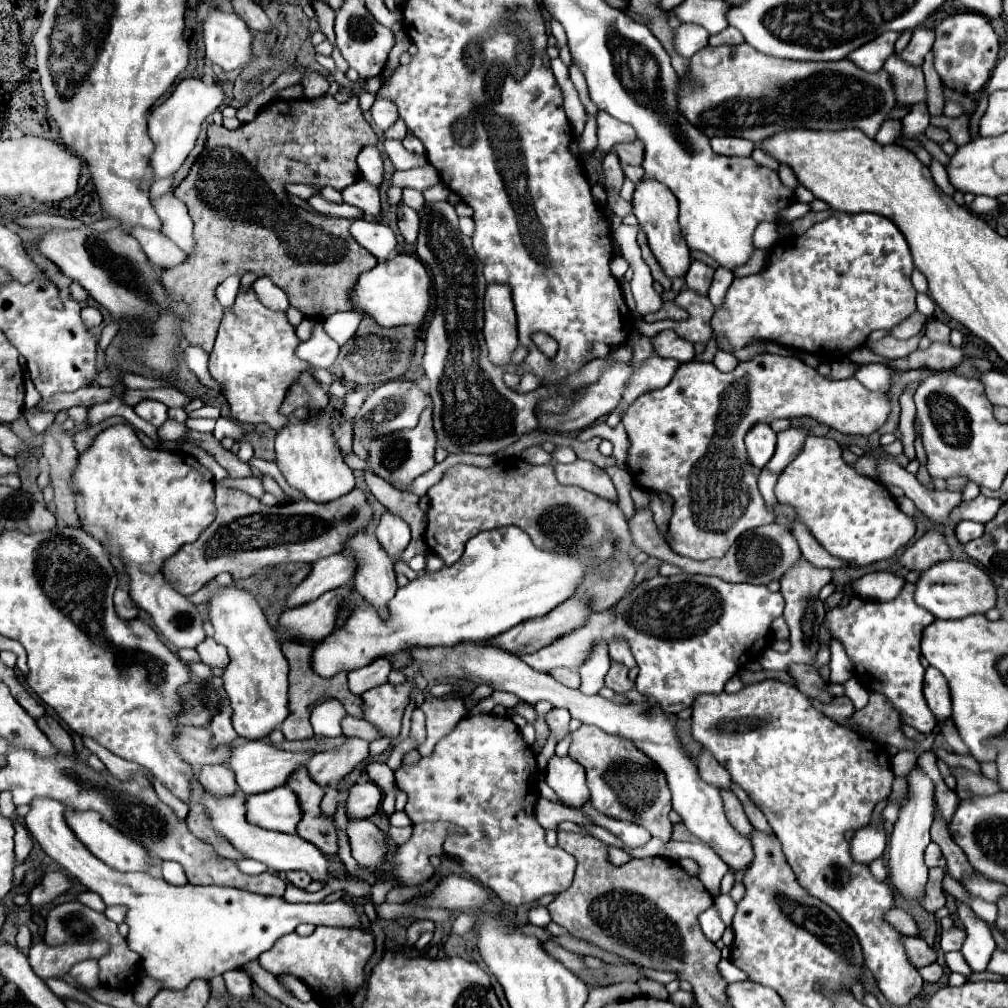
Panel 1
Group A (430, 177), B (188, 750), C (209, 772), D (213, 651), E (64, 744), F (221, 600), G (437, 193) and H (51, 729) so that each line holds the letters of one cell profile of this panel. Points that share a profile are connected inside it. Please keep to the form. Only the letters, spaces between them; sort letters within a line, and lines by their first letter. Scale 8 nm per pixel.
A
B
C
D
E H
F
G

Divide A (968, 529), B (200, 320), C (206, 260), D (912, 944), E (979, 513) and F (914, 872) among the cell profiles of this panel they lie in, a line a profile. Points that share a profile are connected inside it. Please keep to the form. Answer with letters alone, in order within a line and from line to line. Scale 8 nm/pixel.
A
B C
D
E
F

